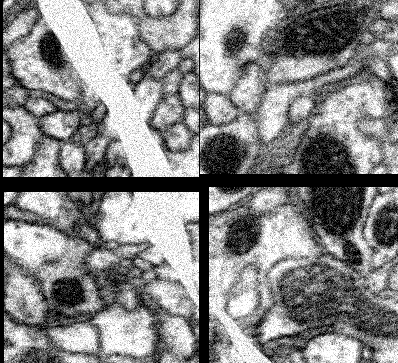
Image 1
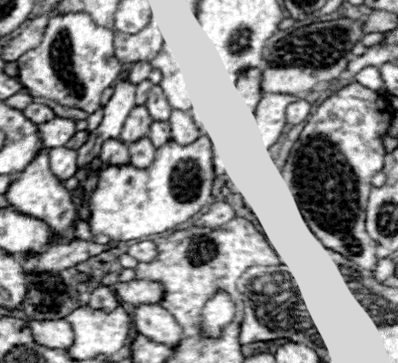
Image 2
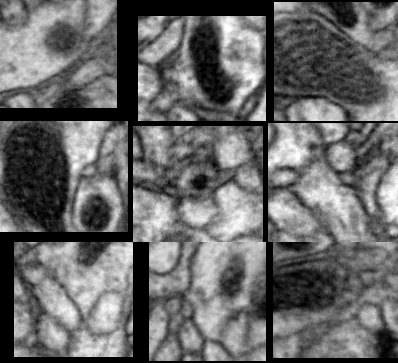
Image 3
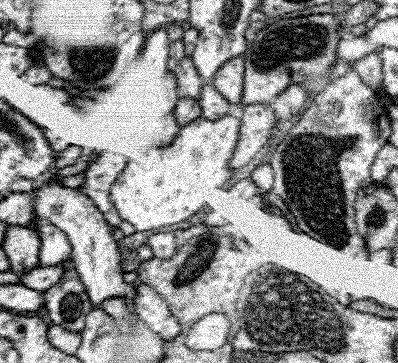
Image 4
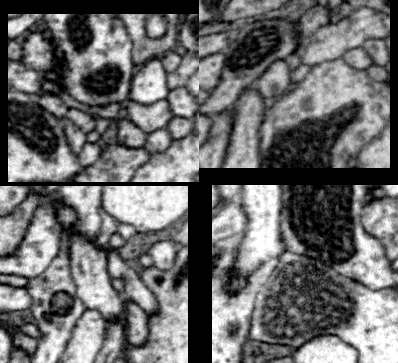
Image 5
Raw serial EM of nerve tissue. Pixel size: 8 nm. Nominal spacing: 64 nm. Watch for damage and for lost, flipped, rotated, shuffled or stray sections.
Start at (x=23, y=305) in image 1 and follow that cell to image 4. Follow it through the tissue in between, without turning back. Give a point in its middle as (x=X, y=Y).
(x=22, y=246)

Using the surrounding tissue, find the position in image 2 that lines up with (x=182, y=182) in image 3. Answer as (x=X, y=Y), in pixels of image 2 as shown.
(x=30, y=306)

